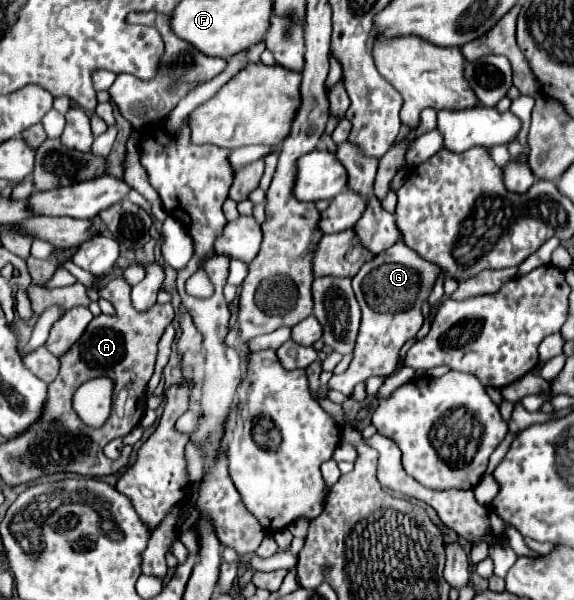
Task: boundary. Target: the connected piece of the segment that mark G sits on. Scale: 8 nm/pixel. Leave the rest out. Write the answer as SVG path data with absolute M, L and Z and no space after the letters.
M401 240L359 270L359 274L353 278L353 290L363 316L355 346L355 358L343 374L329 380L333 390L351 396L357 382L365 382L369 376L389 376L397 370L401 346L423 326L421 304L427 300L439 270L441 268L437 264L419 258L419 254L407 248Z

